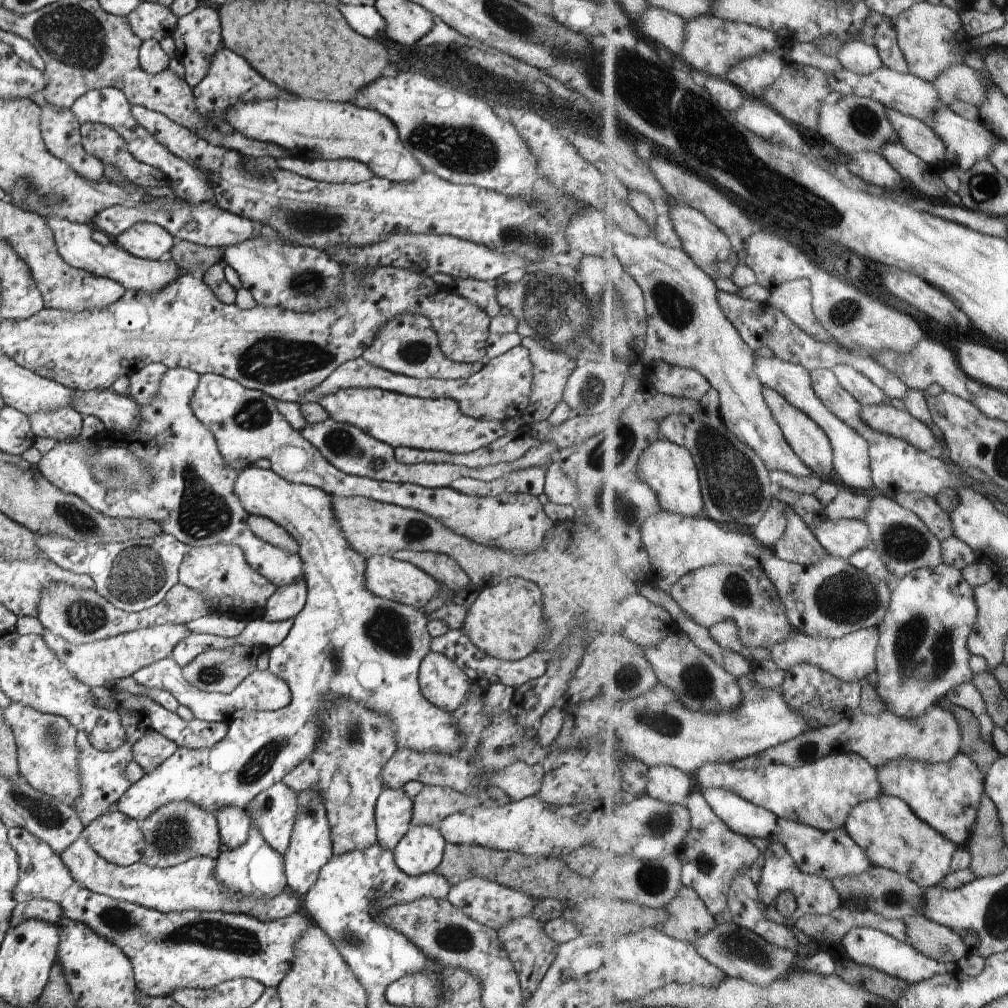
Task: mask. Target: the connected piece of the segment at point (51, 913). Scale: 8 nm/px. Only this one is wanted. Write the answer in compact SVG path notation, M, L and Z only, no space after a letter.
M33 898L14 907L9 926L15 927L19 922L28 919L40 919L56 924L62 917L64 917L63 908L57 902Z

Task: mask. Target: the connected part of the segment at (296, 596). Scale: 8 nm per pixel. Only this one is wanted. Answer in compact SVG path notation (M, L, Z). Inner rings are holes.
M304 579L279 586L268 599L261 618L268 622L294 618L305 607L306 601L307 582Z

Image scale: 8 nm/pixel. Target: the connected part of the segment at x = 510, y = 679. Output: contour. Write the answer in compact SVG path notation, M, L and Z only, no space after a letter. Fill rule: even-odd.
M450 629L443 635L434 637L430 643L430 650L449 658L472 682L478 684L483 692L496 683L508 684L516 689L527 680L537 679L547 671L548 660L540 651L534 650L519 661L503 661L483 653L460 629Z

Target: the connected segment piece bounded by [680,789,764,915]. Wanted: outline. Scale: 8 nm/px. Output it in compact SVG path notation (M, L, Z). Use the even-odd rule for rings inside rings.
M704 789L693 792L685 804L693 810L693 828L680 852L685 862L684 882L705 898L715 915L724 913L730 906L728 896L735 878L739 874L750 872L764 852L752 838L735 831L714 810Z

